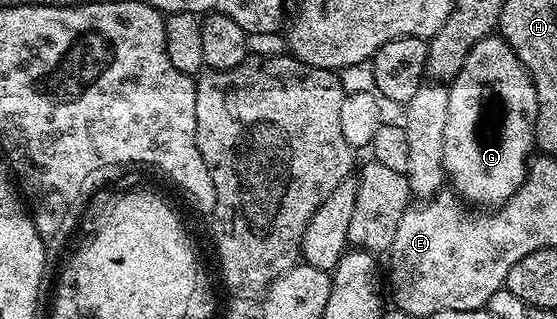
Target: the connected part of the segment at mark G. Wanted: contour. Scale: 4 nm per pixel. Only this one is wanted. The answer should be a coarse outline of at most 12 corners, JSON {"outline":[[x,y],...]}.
{"outline":[[501,36],[448,89],[453,193],[502,206],[535,149],[534,81]]}

